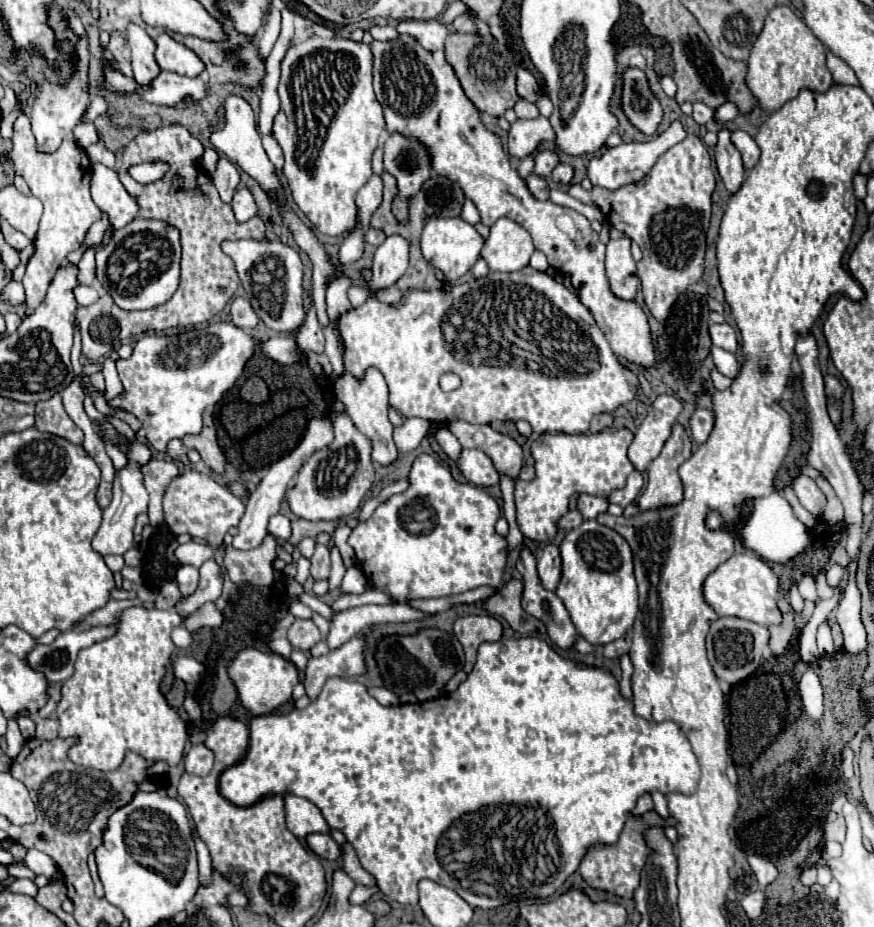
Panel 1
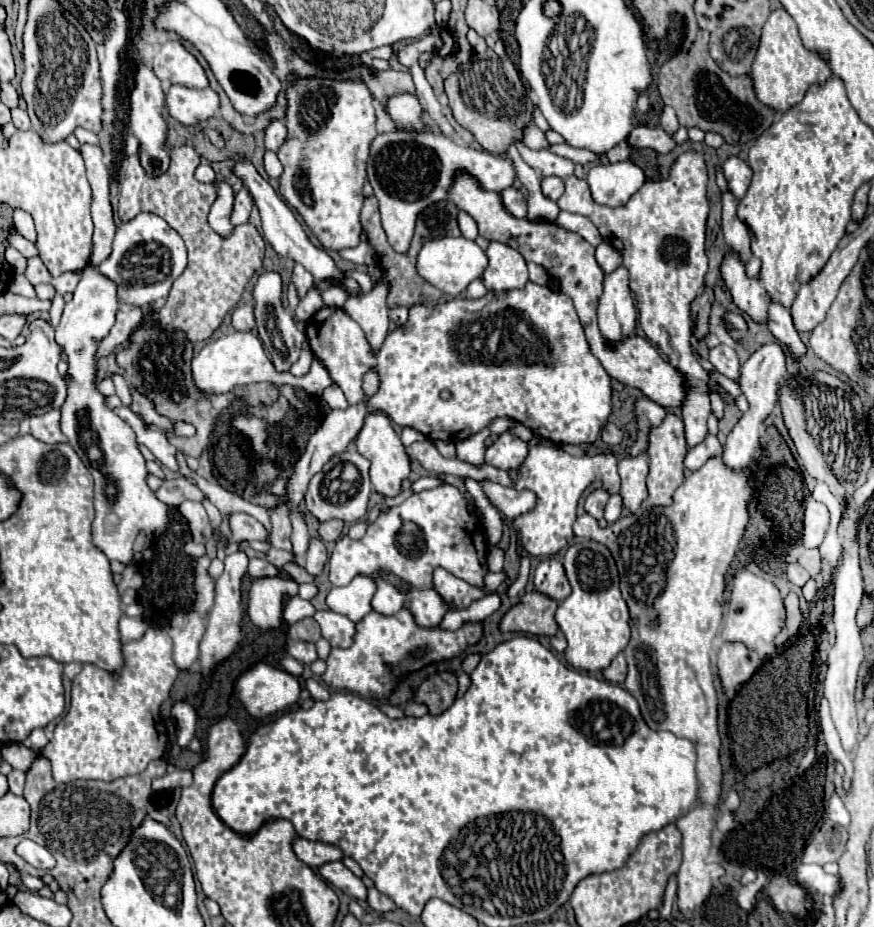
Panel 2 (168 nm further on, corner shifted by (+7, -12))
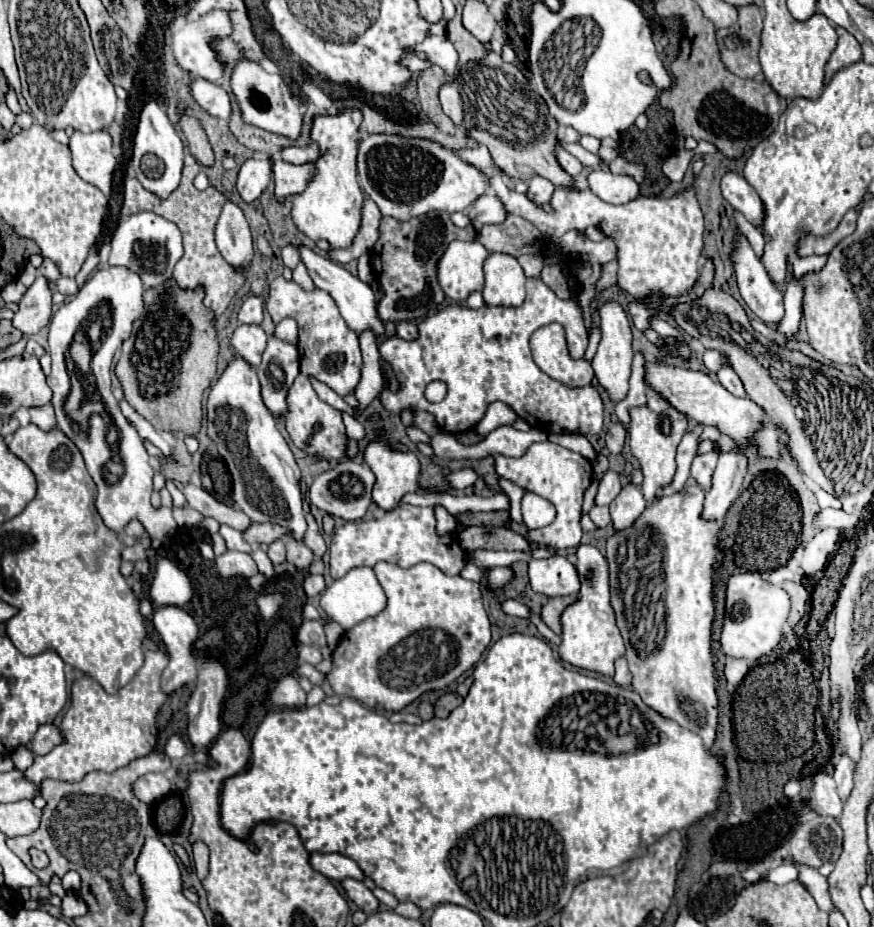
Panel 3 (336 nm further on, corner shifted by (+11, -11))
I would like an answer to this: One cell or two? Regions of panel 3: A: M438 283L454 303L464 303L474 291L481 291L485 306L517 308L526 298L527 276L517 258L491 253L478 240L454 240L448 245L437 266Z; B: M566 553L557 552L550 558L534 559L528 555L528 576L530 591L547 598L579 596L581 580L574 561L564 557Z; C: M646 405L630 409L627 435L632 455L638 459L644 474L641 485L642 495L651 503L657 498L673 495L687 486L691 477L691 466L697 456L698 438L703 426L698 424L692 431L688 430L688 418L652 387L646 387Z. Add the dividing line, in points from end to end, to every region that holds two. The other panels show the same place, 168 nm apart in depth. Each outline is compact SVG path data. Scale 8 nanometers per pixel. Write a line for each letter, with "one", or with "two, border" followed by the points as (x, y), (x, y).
A: two, border (491, 253), (485, 259), (482, 266), (484, 282), (481, 292)
B: one
C: two, border (687, 429), (676, 447), (673, 476), (655, 495), (656, 498)

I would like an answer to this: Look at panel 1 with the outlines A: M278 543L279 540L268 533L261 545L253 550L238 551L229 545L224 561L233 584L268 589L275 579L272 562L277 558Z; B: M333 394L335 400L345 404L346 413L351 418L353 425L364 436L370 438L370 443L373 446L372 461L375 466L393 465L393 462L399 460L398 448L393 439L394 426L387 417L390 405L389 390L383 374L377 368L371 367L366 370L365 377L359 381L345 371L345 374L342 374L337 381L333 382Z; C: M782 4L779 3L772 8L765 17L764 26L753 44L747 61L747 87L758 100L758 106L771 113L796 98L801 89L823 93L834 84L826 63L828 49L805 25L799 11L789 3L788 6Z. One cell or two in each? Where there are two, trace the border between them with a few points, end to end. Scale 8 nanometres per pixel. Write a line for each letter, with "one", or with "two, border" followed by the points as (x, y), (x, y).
A: one
B: one
C: one

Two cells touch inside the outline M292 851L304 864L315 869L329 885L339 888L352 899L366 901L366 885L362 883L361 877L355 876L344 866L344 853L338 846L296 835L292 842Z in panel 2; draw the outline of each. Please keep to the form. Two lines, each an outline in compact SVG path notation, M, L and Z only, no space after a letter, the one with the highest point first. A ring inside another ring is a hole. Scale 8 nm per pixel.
M296 835L292 842L292 851L296 857L312 869L317 869L326 862L342 861L344 853L338 846L320 842L318 840L308 840Z
M342 861L323 863L321 866L317 866L316 871L329 885L339 888L352 899L366 901L366 885L362 883L361 877L355 876Z

